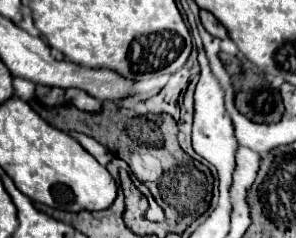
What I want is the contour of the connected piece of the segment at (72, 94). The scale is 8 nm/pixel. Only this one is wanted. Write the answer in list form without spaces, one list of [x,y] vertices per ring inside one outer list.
[[[68,89],[66,91],[66,99],[76,105],[78,109],[82,111],[88,111],[88,113],[100,113],[102,111],[102,103],[94,97],[90,97],[86,91],[82,89]]]

